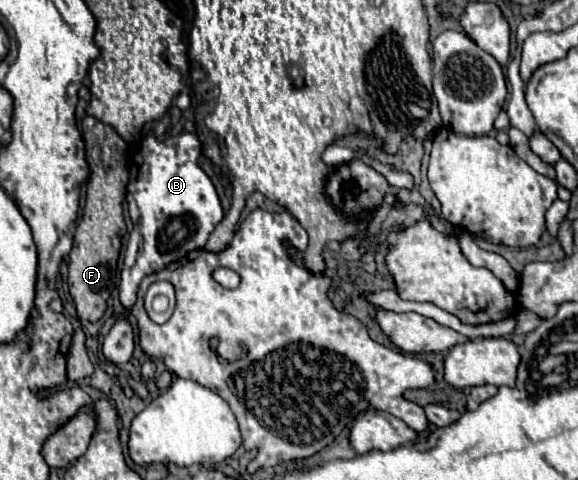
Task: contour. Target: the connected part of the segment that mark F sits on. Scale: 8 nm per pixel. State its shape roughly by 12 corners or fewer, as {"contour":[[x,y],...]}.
{"contour":[[83,119],[91,165],[69,253],[79,319],[115,289],[129,181],[119,133]]}

